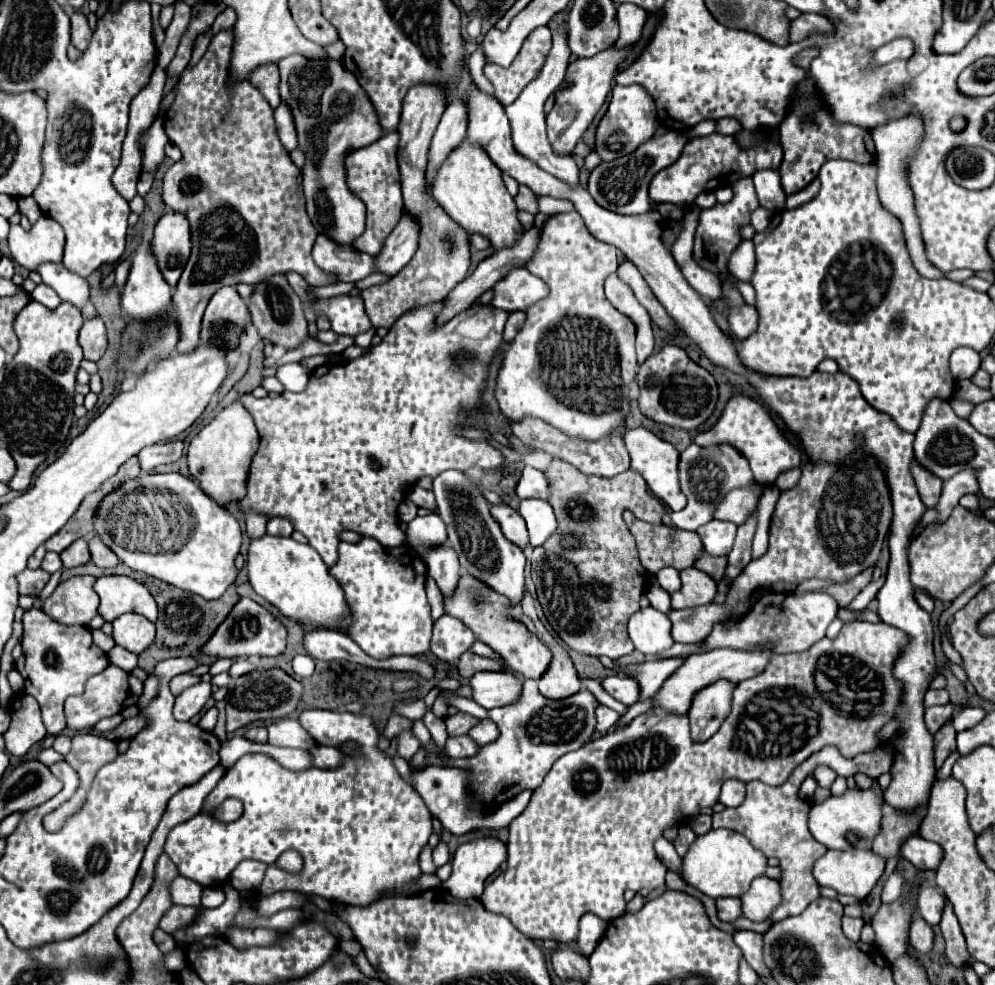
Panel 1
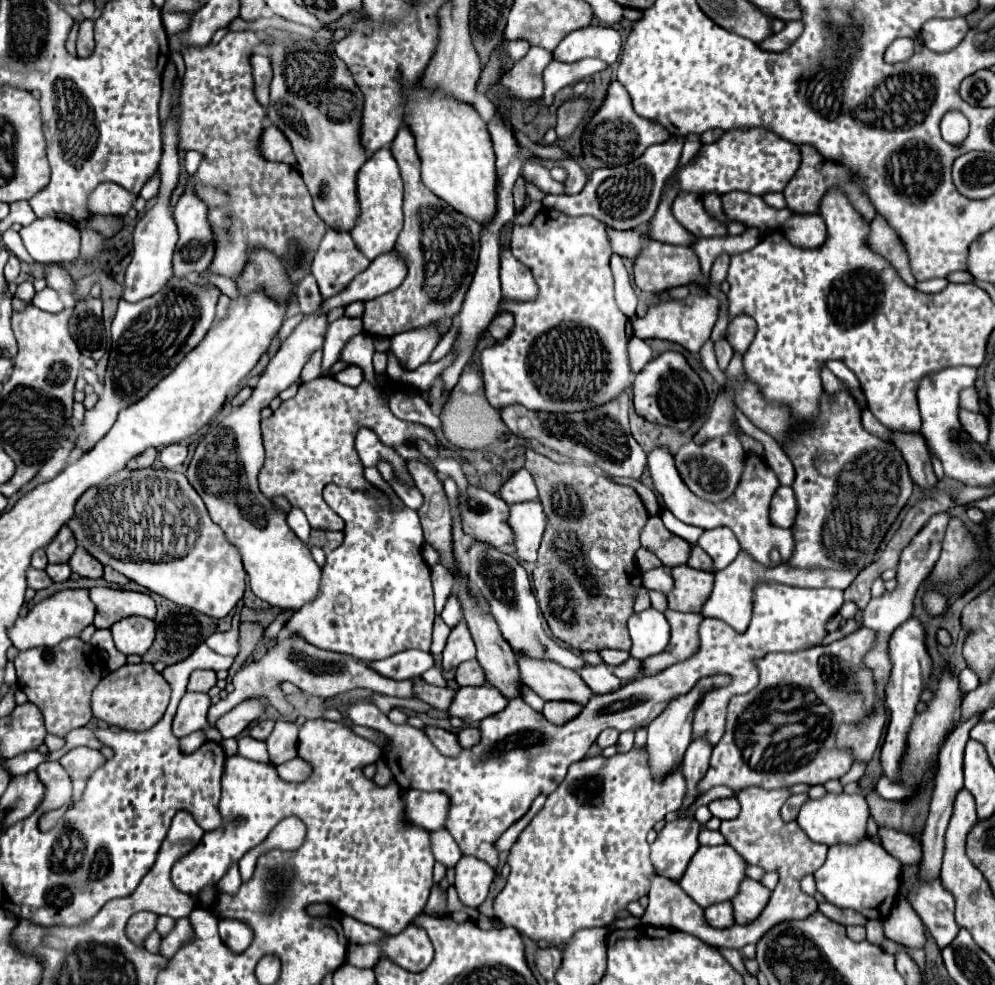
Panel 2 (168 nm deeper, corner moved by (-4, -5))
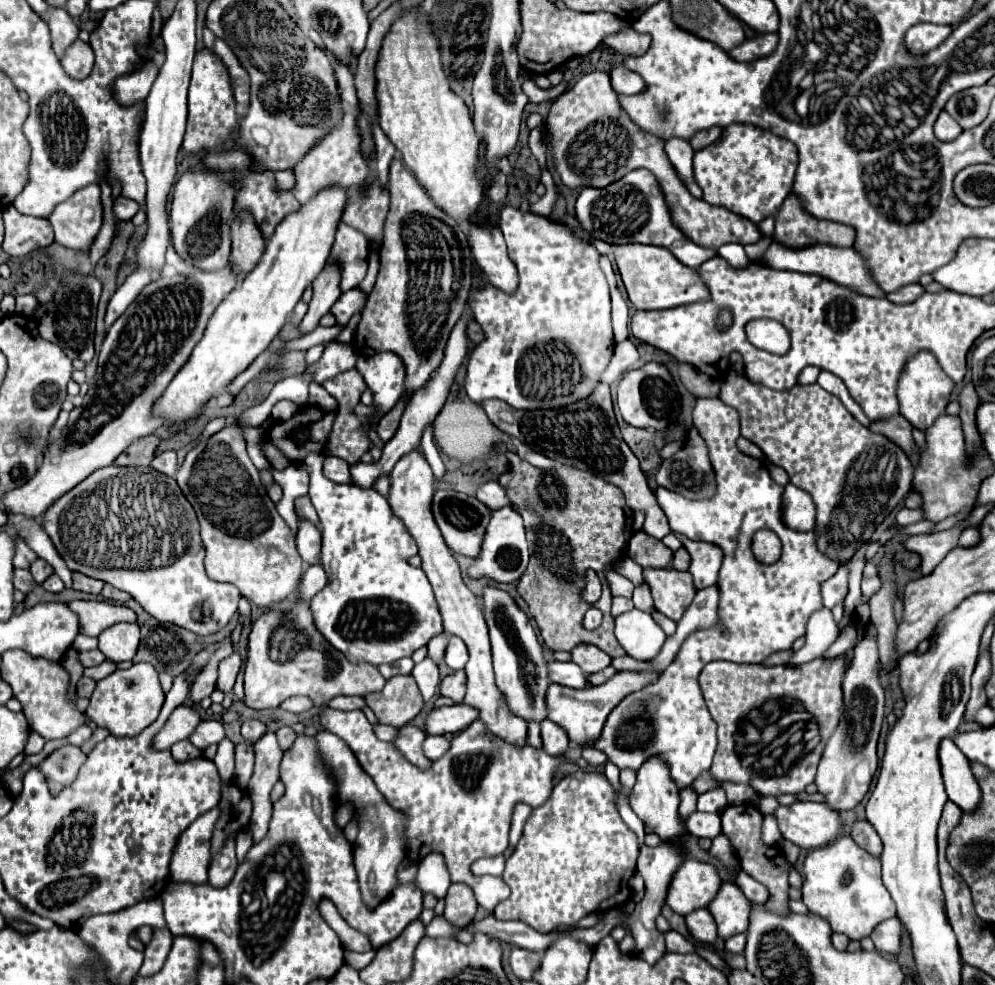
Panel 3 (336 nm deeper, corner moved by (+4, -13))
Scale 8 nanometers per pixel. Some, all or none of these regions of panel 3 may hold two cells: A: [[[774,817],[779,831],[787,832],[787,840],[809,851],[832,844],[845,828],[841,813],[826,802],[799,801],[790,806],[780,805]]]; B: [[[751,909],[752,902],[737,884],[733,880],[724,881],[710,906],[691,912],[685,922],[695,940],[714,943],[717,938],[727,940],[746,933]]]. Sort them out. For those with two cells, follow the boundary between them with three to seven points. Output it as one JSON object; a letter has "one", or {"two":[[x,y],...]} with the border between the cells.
{"A":"one","B":{"two":[[708,908],[716,923],[716,931],[719,937]]}}

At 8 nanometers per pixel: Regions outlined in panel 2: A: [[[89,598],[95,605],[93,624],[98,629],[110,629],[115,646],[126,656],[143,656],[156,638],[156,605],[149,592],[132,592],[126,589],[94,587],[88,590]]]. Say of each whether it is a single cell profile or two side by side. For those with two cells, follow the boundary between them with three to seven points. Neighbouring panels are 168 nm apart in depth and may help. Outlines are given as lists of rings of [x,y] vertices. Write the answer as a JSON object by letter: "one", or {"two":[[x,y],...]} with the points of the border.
{"A":{"two":[[153,620],[148,617],[130,615],[119,619],[109,628]]}}

